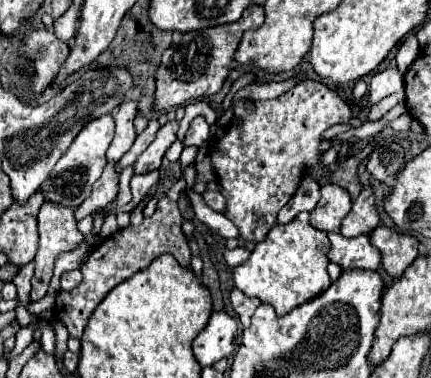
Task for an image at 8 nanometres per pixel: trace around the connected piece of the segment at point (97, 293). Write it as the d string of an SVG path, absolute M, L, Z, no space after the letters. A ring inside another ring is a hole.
M161 197L153 217L145 219L141 225L129 225L127 229L119 229L115 235L103 239L99 245L93 247L89 259L81 267L83 281L71 291L59 291L57 301L55 301L55 315L67 327L71 337L81 339L83 329L85 329L91 313L103 301L103 297L115 285L133 277L137 271L143 271L145 267L149 267L149 263L153 259L157 259L159 255L171 253L181 267L189 267L191 249L189 249L189 243L181 231L181 223L183 223L183 217L179 213L177 203L171 201L169 197Z

